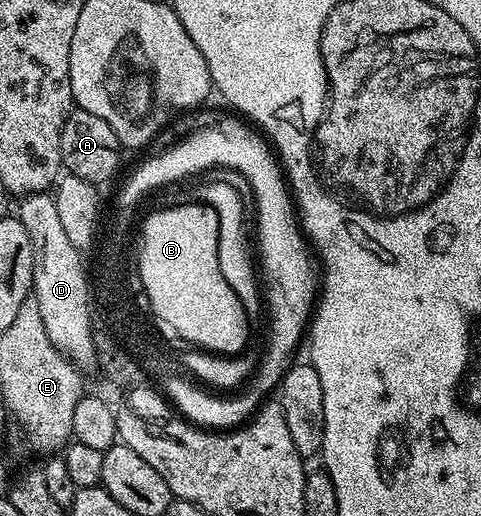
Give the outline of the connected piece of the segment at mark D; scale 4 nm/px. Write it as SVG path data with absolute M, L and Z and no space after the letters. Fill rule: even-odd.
M50 192L29 193L20 201L23 202L19 205L17 218L29 233L32 243L33 296L37 309L41 311L41 319L45 322L45 335L49 335L53 347L63 350L68 359L73 361L79 339L89 339L89 336L85 337L83 329L93 327L89 269L81 250L69 243L63 224L60 224L57 203Z

